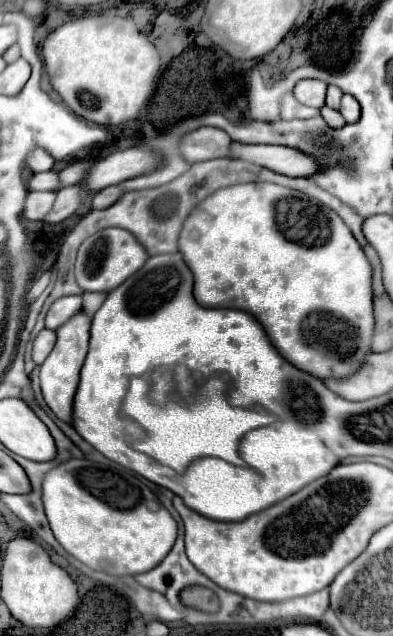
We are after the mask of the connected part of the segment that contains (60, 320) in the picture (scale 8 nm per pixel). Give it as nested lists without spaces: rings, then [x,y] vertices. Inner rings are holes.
[[[63,296],[63,298],[55,300],[53,306],[49,308],[47,318],[45,318],[45,326],[49,330],[57,330],[69,318],[73,318],[77,312],[81,312],[81,308],[83,308],[81,296]]]

